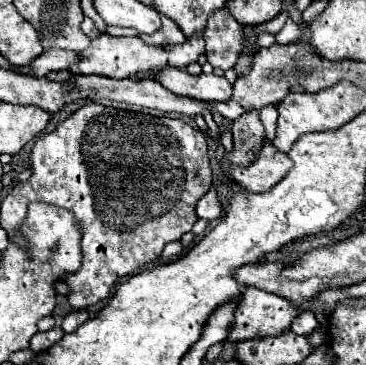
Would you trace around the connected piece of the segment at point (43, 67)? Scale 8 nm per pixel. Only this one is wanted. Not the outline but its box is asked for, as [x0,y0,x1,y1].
[29,50,79,78]

